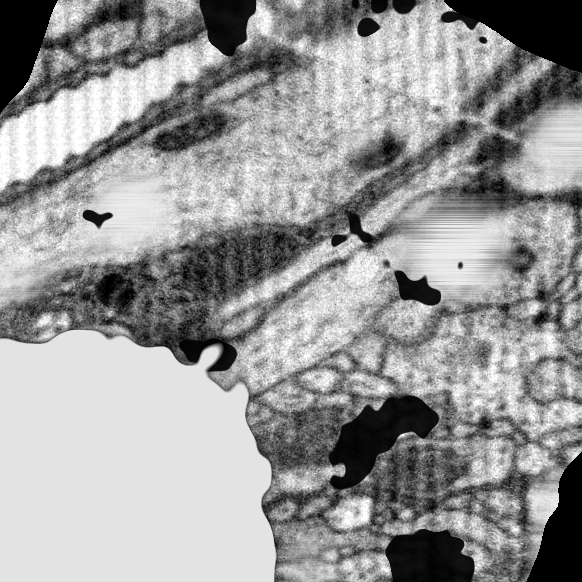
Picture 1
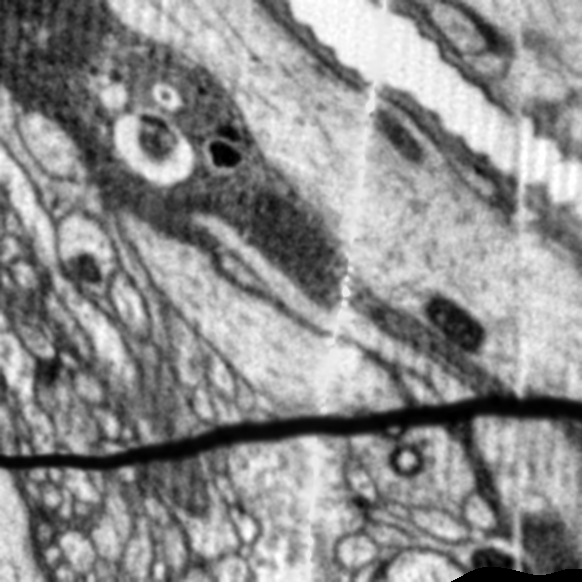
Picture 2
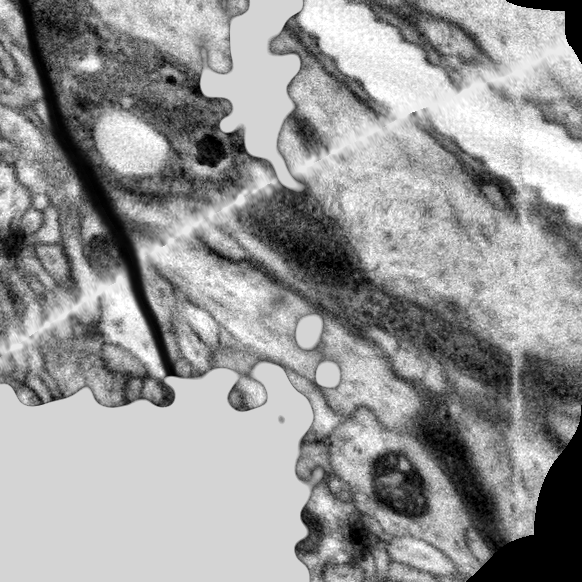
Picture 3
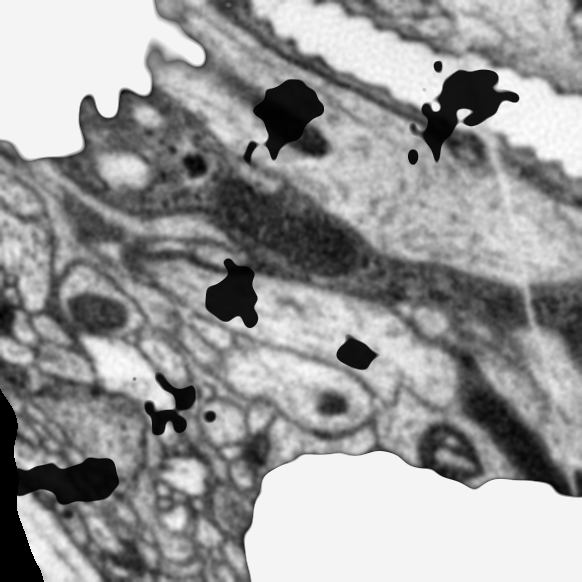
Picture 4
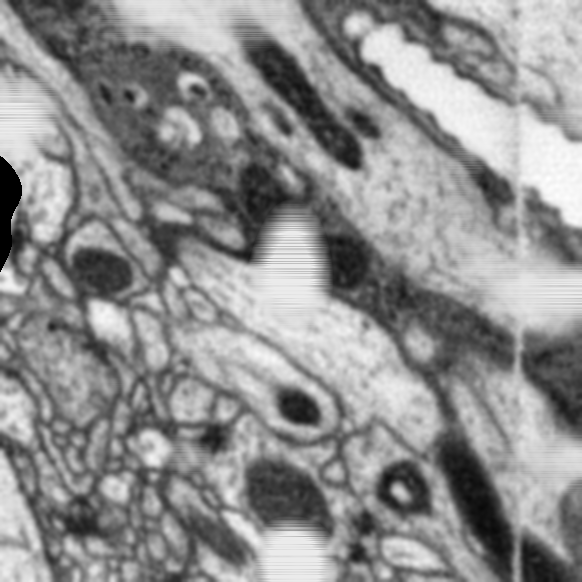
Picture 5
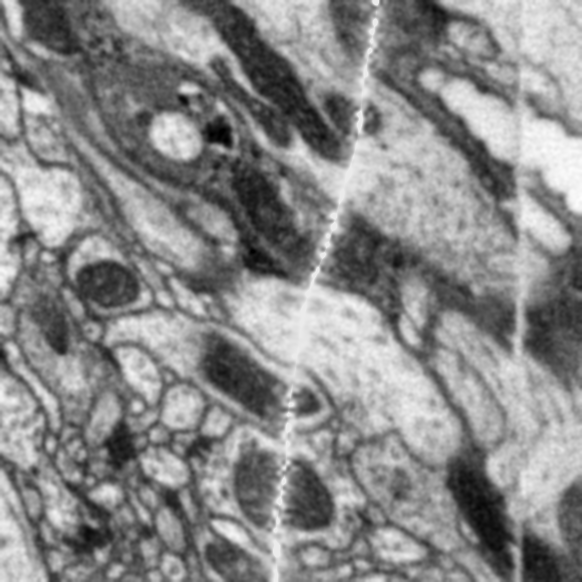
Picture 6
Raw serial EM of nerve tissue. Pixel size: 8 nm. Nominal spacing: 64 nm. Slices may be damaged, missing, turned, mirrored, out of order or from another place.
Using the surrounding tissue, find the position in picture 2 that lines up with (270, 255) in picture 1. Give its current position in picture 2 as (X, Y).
(318, 280)

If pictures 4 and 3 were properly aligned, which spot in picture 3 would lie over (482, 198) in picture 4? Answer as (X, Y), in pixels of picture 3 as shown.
(501, 245)

